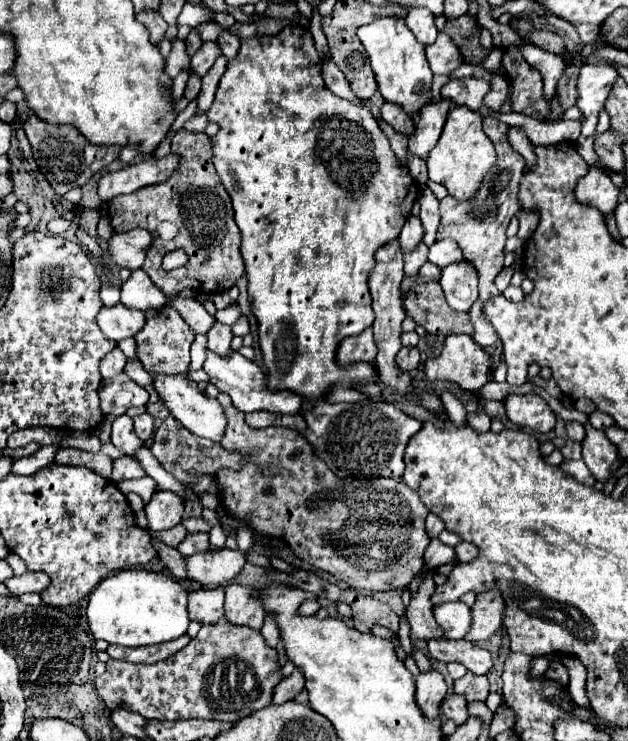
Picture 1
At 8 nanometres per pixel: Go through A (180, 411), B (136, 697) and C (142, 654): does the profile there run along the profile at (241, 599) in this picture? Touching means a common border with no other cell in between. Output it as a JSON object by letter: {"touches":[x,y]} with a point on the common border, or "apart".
{"A":"apart","B":{"touches":[240,624]},"C":"apart"}

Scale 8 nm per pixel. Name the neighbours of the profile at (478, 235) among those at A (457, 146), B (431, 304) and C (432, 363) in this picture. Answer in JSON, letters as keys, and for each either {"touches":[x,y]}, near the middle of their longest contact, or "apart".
{"A":{"touches":[487,172]},"B":{"touches":[471,323]},"C":{"touches":[476,343]}}

